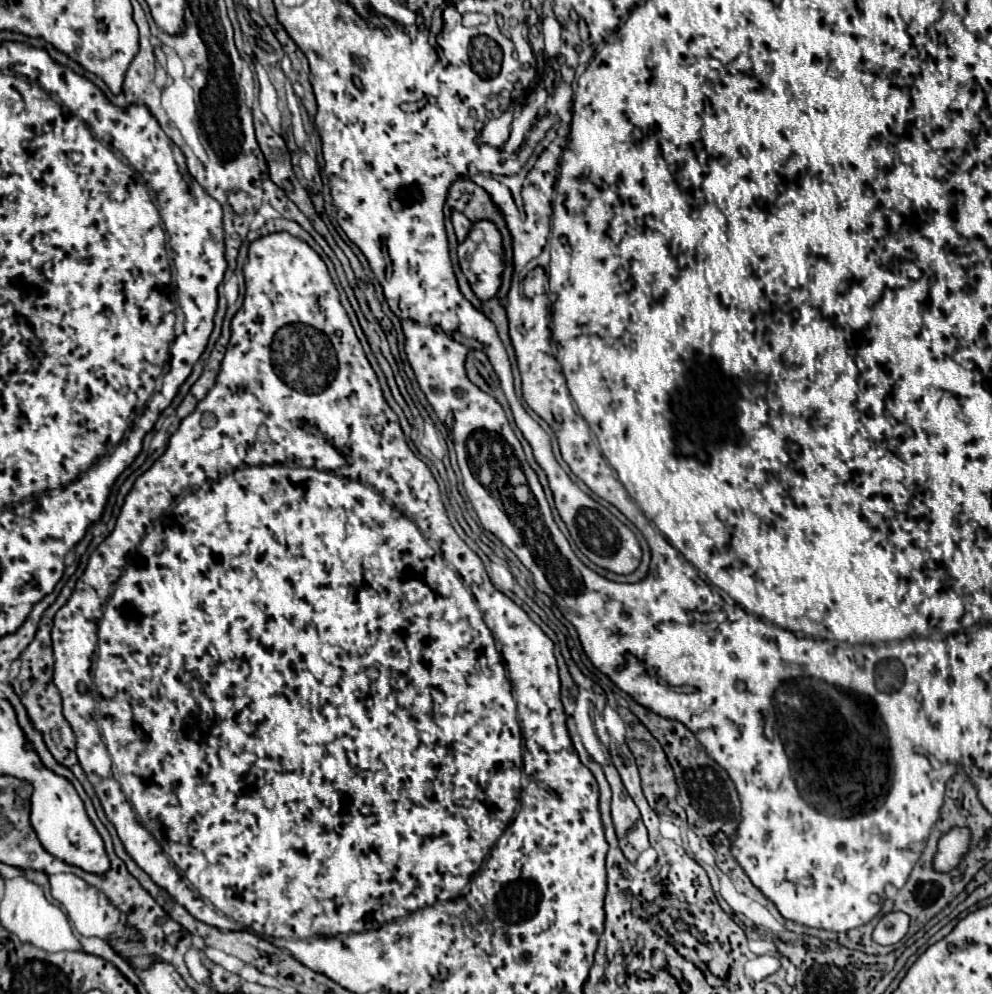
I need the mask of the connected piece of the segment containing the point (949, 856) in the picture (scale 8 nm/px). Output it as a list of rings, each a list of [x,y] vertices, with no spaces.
[[[959,828],[947,832],[939,840],[939,872],[949,872],[951,868],[955,868],[955,864],[959,864],[967,848],[969,848],[967,832],[959,832]]]

